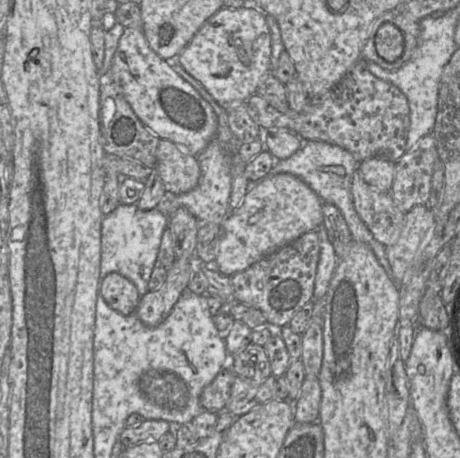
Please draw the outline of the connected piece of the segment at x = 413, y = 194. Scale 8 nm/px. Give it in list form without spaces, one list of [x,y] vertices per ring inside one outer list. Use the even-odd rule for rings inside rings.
[[[432,134],[421,138],[413,147],[413,151],[406,152],[395,162],[395,176],[391,188],[392,198],[397,207],[407,213],[416,205],[427,205],[431,192],[431,179],[439,156],[436,142]]]

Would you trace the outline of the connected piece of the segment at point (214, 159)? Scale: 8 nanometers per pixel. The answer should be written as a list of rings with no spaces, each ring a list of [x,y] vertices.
[[[176,59],[171,61],[173,69],[211,105],[217,116],[217,133],[209,142],[206,148],[196,157],[200,166],[200,177],[198,185],[193,190],[180,195],[170,195],[165,193],[161,203],[156,207],[166,216],[173,214],[178,208],[187,209],[200,224],[218,224],[221,225],[229,215],[229,200],[232,189],[232,176],[230,167],[229,151],[236,150],[236,142],[228,126],[227,110],[221,107],[212,95],[203,87],[203,85],[187,73]]]

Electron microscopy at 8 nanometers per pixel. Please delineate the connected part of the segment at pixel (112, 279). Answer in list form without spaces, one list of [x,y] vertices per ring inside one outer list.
[[[115,272],[100,279],[100,293],[107,305],[122,315],[134,314],[141,298],[136,286]]]

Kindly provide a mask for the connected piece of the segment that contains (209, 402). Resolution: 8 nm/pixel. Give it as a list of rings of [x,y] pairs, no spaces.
[[[224,367],[200,395],[201,407],[210,412],[220,413],[226,409],[230,398],[235,374],[230,367]]]

